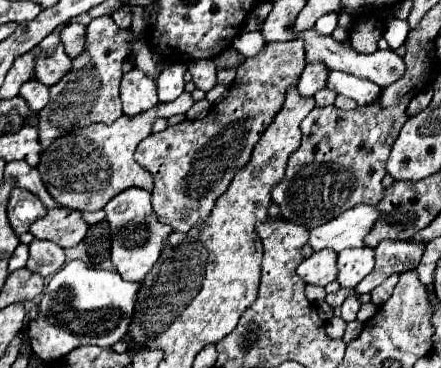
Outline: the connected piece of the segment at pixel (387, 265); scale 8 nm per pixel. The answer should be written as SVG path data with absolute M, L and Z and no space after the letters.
M381 241L375 247L375 267L373 271L355 287L359 293L371 293L381 285L391 273L405 273L415 269L425 245L413 241Z

